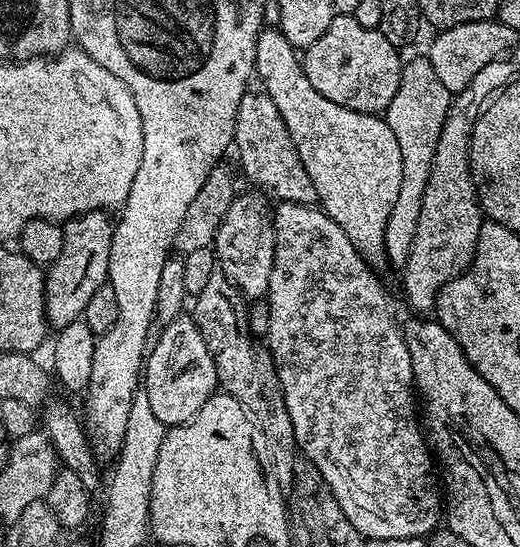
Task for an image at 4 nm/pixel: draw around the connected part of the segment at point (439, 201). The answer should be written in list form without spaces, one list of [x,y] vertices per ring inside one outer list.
[[[496,64],[481,69],[471,85],[454,96],[448,116],[444,119],[435,157],[431,161],[431,177],[427,177],[427,189],[423,189],[423,206],[419,208],[415,241],[411,241],[411,253],[400,272],[405,299],[413,310],[410,312],[432,312],[444,287],[452,279],[465,274],[473,263],[483,230],[483,214],[472,179],[470,137],[478,117],[498,90],[499,85],[495,83],[497,70]]]

